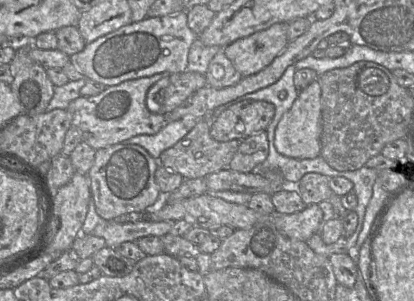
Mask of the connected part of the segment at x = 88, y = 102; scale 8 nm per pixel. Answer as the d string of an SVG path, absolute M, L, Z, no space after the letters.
M158 73L149 77L124 81L118 85L108 86L98 95L83 97L69 103L66 109L70 115L71 126L79 129L82 139L93 149L98 150L137 135L154 135L165 125L165 114L152 113L146 105L149 89L169 73Z

